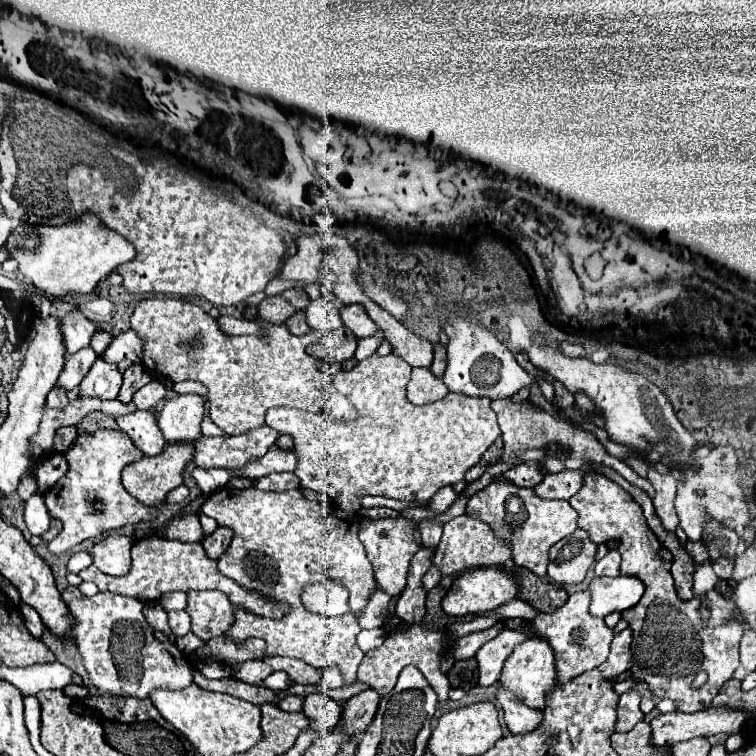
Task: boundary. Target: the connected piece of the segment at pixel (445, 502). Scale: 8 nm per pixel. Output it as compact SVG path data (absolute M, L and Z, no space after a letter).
M443 487L443 489L439 489L433 497L431 497L431 501L429 501L429 505L427 505L427 509L429 511L433 511L433 513L445 513L451 505L453 505L453 501L457 499L457 493L453 491L453 487Z

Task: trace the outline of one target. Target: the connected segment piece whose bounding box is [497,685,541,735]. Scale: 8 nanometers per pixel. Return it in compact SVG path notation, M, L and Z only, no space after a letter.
M499 685L497 689L497 701L501 703L503 707L503 713L505 713L505 723L509 727L509 731L513 735L519 735L519 733L529 733L533 731L539 723L541 723L541 711L535 711L535 709L529 709L525 703L517 701L517 697L503 689Z

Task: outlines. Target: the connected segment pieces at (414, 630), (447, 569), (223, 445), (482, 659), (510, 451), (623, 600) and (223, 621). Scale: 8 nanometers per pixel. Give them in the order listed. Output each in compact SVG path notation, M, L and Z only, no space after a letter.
M417 623L417 625L409 625L409 627L403 629L403 631L391 633L379 649L365 653L365 657L363 657L361 665L359 665L359 671L357 671L359 681L367 683L367 685L369 685L371 689L375 689L379 695L387 695L387 693L391 693L391 689L395 687L395 681L397 681L397 677L399 677L404 667L407 667L407 665L415 665L415 667L419 667L419 671L425 675L425 679L429 681L429 685L433 687L433 691L437 693L437 699L439 699L439 701L447 701L447 699L449 699L451 685L449 685L447 675L443 675L443 673L439 671L439 657L441 657L439 653L445 651L445 645L441 643L441 637L443 637L443 633L425 629L425 627L421 627L419 623Z
M461 515L443 525L443 537L435 549L433 565L439 567L443 571L443 575L455 575L455 573L463 573L471 567L505 565L509 559L511 559L511 549L501 539L497 539L483 521Z
M261 425L243 435L223 435L223 437L199 437L195 445L195 465L209 467L225 467L237 469L245 465L249 459L261 457L267 449L277 441L279 433L269 425Z
M501 631L497 637L487 641L475 655L479 667L479 685L489 687L499 679L505 659L511 655L513 647L523 641L523 633Z
M529 385L521 393L517 393L515 397L509 397L509 399L503 399L503 401L491 401L491 409L497 413L499 427L503 431L503 453L501 453L501 457L497 461L489 463L489 467L495 465L495 463L517 465L517 463L521 463L519 453L533 451L533 449L549 451L549 447L555 443L555 445L559 445L559 447L563 447L567 451L567 455L559 457L561 463L565 465L565 469L585 469L585 467L591 467L591 465L611 467L619 475L623 475L627 481L631 481L633 485L647 491L649 497L653 497L653 487L651 487L651 483L647 479L639 477L625 461L621 461L617 457L611 457L607 453L607 449L597 441L597 437L593 433L587 433L587 431L575 427L571 421L567 421L555 405L545 401L539 385Z
M593 577L587 583L587 591L591 595L589 613L593 617L605 617L613 611L625 611L639 603L645 585L635 577Z
M219 591L187 593L185 611L191 617L191 631L203 641L223 635L233 623L231 603L225 593Z

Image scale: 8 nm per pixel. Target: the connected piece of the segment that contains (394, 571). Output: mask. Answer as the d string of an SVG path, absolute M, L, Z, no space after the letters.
M365 517L359 523L359 541L363 543L363 547L367 551L367 559L373 565L375 581L381 589L385 589L385 593L391 593L391 597L397 597L405 589L409 561L423 547L421 535L419 535L419 541L417 541L417 535L419 535L419 527L415 525L415 521L409 521L405 517L377 519L377 521Z

